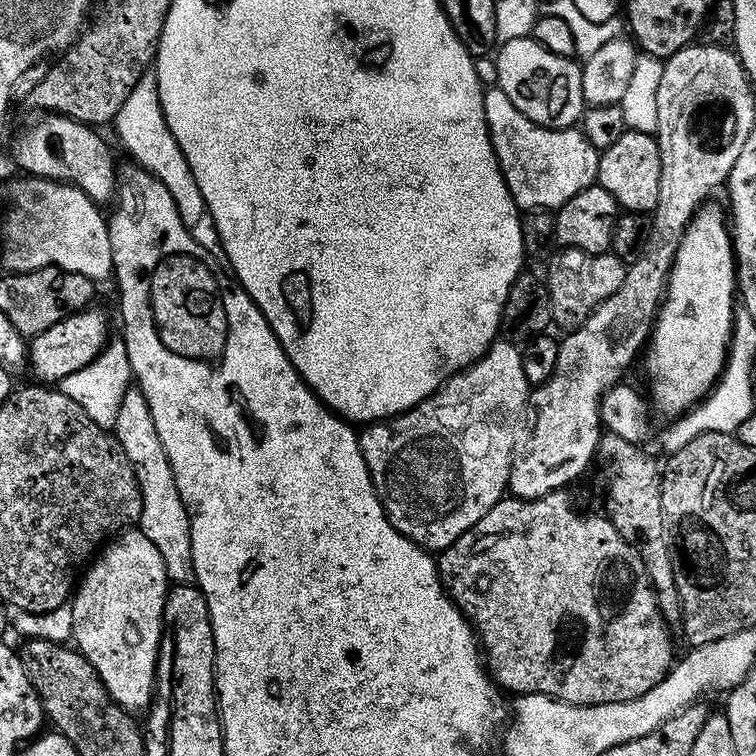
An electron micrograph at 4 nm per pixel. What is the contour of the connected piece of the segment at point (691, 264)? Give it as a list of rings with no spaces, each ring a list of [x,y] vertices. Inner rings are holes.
[[[705,203],[697,208],[692,215],[692,220],[689,221],[687,228],[684,230],[684,236],[680,239],[680,245],[676,250],[676,257],[672,262],[672,269],[668,275],[668,286],[664,294],[664,299],[661,303],[660,310],[656,314],[656,319],[652,326],[650,339],[646,344],[646,353],[644,364],[648,367],[648,384],[652,387],[651,403],[656,403],[664,412],[674,412],[673,414],[683,413],[685,410],[691,409],[693,406],[701,403],[707,397],[708,393],[716,387],[717,380],[720,379],[724,365],[728,358],[730,345],[732,343],[732,321],[735,320],[738,311],[738,261],[734,255],[734,236],[730,231],[729,221],[720,213],[720,208],[716,204]]]

